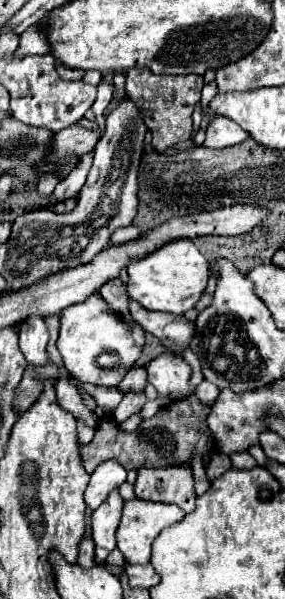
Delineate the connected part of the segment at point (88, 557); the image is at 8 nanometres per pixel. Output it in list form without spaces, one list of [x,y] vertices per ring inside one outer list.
[[[85,537],[81,541],[81,547],[79,547],[79,561],[77,561],[81,567],[85,569],[91,569],[95,567],[95,545],[93,545],[93,539]]]

